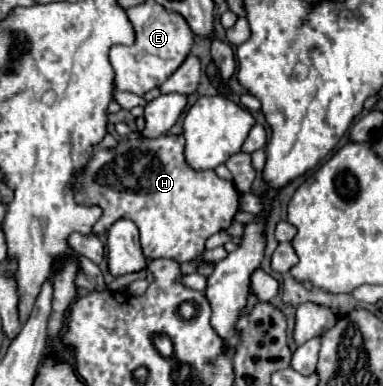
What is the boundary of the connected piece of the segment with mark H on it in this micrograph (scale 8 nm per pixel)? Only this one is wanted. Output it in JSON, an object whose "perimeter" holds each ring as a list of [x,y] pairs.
{"perimeter":[[[161,135],[157,139],[131,137],[121,139],[115,149],[97,151],[87,163],[83,175],[77,179],[77,201],[85,205],[99,205],[103,209],[101,219],[95,223],[95,235],[107,231],[113,219],[133,219],[141,231],[141,247],[147,259],[171,257],[177,263],[197,259],[205,251],[205,241],[217,233],[231,227],[233,217],[239,211],[239,191],[233,181],[217,177],[215,171],[193,171],[185,163],[185,137],[183,135]]]}

